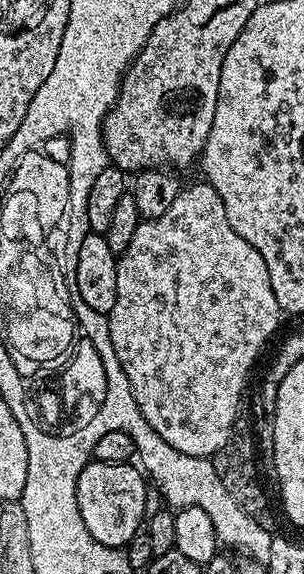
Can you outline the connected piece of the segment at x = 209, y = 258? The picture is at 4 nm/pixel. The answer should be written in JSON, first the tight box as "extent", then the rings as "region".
{"extent":[107,180,281,458],"region":[[[198,180],[192,186],[184,185],[180,189],[177,200],[166,212],[156,218],[142,219],[133,232],[133,240],[129,240],[129,248],[125,248],[118,259],[117,272],[117,304],[113,304],[111,313],[107,315],[109,336],[113,340],[113,352],[117,352],[117,360],[131,381],[133,396],[137,400],[137,408],[141,408],[141,416],[149,420],[153,432],[165,440],[165,444],[173,444],[177,452],[185,452],[185,456],[194,458],[211,458],[218,450],[225,448],[227,441],[236,433],[235,421],[239,418],[239,401],[243,398],[243,389],[247,386],[247,377],[263,350],[263,345],[275,334],[279,326],[281,311],[277,304],[277,296],[273,296],[273,284],[269,284],[269,268],[265,268],[265,260],[261,260],[261,252],[253,248],[253,244],[241,240],[237,232],[233,232],[233,224],[225,216],[225,204],[221,204],[221,196],[205,180]]]}

